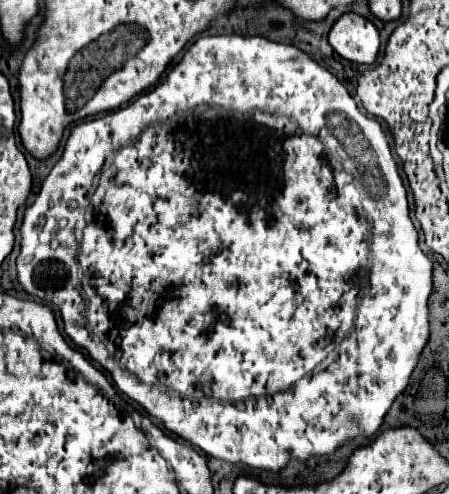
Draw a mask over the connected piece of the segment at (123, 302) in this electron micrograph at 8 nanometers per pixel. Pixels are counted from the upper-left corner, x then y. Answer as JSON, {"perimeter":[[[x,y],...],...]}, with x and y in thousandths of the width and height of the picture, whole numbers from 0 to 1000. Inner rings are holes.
{"perimeter":[[[479,71],[479,75],[448,75],[448,79],[439,79],[439,83],[416,99],[416,107],[408,111],[408,119],[385,136],[385,144],[367,156],[367,164],[359,164],[345,180],[310,192],[301,204],[292,204],[287,213],[269,217],[265,225],[234,229],[229,237],[216,237],[216,241],[207,241],[207,245],[189,245],[189,249],[163,257],[158,277],[154,277],[154,285],[149,285],[149,294],[145,294],[145,306],[140,306],[136,326],[114,342],[114,350],[109,350],[109,358],[100,362],[100,370],[96,370],[96,379],[91,379],[91,391],[82,395],[78,411],[56,427],[51,455],[47,455],[47,512],[42,512],[42,520],[38,520],[38,557],[42,557],[42,573],[51,577],[51,585],[56,585],[65,597],[87,601],[87,605],[109,609],[109,613],[122,613],[122,617],[131,621],[131,630],[140,634],[145,674],[158,682],[158,690],[163,690],[171,702],[194,706],[198,719],[203,719],[216,735],[225,735],[225,739],[252,759],[252,771],[261,775],[261,783],[265,783],[278,800],[287,800],[292,808],[301,808],[305,816],[314,816],[332,840],[359,848],[363,860],[367,860],[376,872],[385,872],[385,877],[394,877],[399,885],[408,885],[412,893],[430,897],[434,905],[443,905],[443,909],[457,913],[461,921],[474,921],[474,925],[483,925],[483,929],[514,933],[514,937],[532,937],[532,933],[537,933],[537,937],[546,937],[546,941],[577,945],[577,949],[604,949],[604,953],[630,949],[635,937],[639,937],[648,925],[679,933],[679,929],[693,925],[693,921],[733,921],[733,917],[742,917],[751,905],[759,905],[768,893],[777,893],[777,889],[786,889],[786,885],[795,885],[795,881],[826,885],[826,881],[849,864],[857,836],[866,832],[866,824],[875,820],[875,812],[884,808],[884,800],[898,796],[902,783],[911,779],[911,763],[915,763],[915,755],[920,755],[920,747],[924,747],[924,739],[929,739],[929,727],[933,727],[933,719],[938,719],[938,711],[942,711],[942,702],[947,702],[947,694],[951,694],[951,686],[955,686],[955,626],[951,626],[951,609],[955,609],[955,597],[964,593],[960,545],[964,545],[960,524],[955,524],[955,520],[933,504],[933,496],[929,496],[929,464],[920,460],[920,451],[915,451],[915,443],[911,443],[911,415],[906,415],[902,377],[898,366],[893,366],[893,358],[889,358],[884,330],[880,330],[880,322],[875,322],[875,314],[871,314],[866,285],[862,285],[862,269],[857,269],[857,261],[849,257],[849,249],[844,249],[835,237],[822,237],[822,233],[804,229],[804,225],[795,221],[795,209],[786,204],[786,196],[782,196],[782,192],[773,188],[773,180],[751,164],[751,156],[742,156],[724,136],[715,136],[710,128],[702,128],[684,107],[666,103],[666,99],[653,95],[653,91],[608,87],[608,83],[590,79],[590,75],[532,75],[532,71]],[[439,213],[488,213],[488,217],[501,217],[501,221],[434,221]],[[394,229],[412,229],[412,237],[376,245],[376,241],[390,237]],[[247,310],[256,310],[252,330],[229,338],[234,322],[238,322]],[[194,415],[198,415],[198,419],[194,419],[194,431],[189,431],[194,455],[189,455],[189,468],[185,468],[185,492],[180,492],[180,500],[176,500],[167,480],[171,429],[187,429]],[[105,439],[118,439],[118,443],[127,443],[131,451],[127,451],[127,468],[122,468],[122,476],[114,480],[114,488],[109,488],[109,492],[96,492],[96,488],[91,488],[91,468],[96,468],[96,460],[100,460],[100,451],[105,451]],[[176,536],[180,536],[180,549],[185,549],[185,565],[180,565]],[[194,650],[198,650],[207,674],[238,698],[243,715],[238,715],[234,698],[225,698],[225,690],[212,690],[212,682],[207,682],[203,670],[198,670]],[[733,715],[737,715],[733,739],[728,739],[724,747],[715,747],[715,755],[688,755],[688,751],[697,751],[702,739],[710,739]],[[372,791],[394,791],[394,796],[403,796],[403,800],[412,800],[412,804],[385,804],[385,796],[372,796]],[[550,804],[563,804],[563,812],[537,812],[537,820],[510,820],[510,812],[532,812],[532,808],[550,808]]]}

